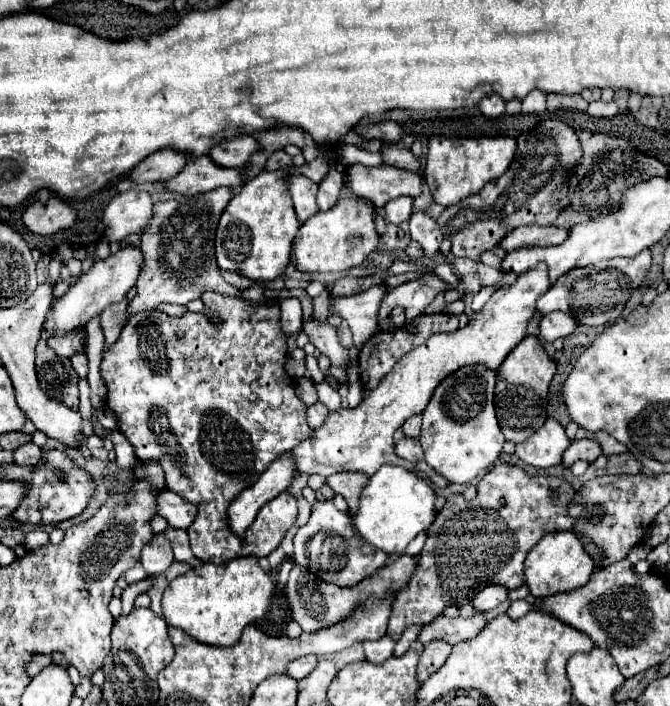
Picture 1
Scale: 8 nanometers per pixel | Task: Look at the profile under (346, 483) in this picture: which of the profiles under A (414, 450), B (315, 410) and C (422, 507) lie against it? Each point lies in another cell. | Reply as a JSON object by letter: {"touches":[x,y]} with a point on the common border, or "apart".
{"A":"apart","B":"apart","C":{"touches":[358,497]}}

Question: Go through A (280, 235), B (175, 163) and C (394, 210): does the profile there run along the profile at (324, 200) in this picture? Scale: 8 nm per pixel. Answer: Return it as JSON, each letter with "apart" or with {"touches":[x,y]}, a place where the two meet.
{"A":"apart","B":"apart","C":"apart"}

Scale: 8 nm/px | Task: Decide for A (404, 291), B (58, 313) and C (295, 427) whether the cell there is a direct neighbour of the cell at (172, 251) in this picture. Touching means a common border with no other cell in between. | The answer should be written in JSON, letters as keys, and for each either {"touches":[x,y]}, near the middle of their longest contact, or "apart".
{"A":"apart","B":{"touches":[143,263]},"C":{"touches":[218,292]}}

